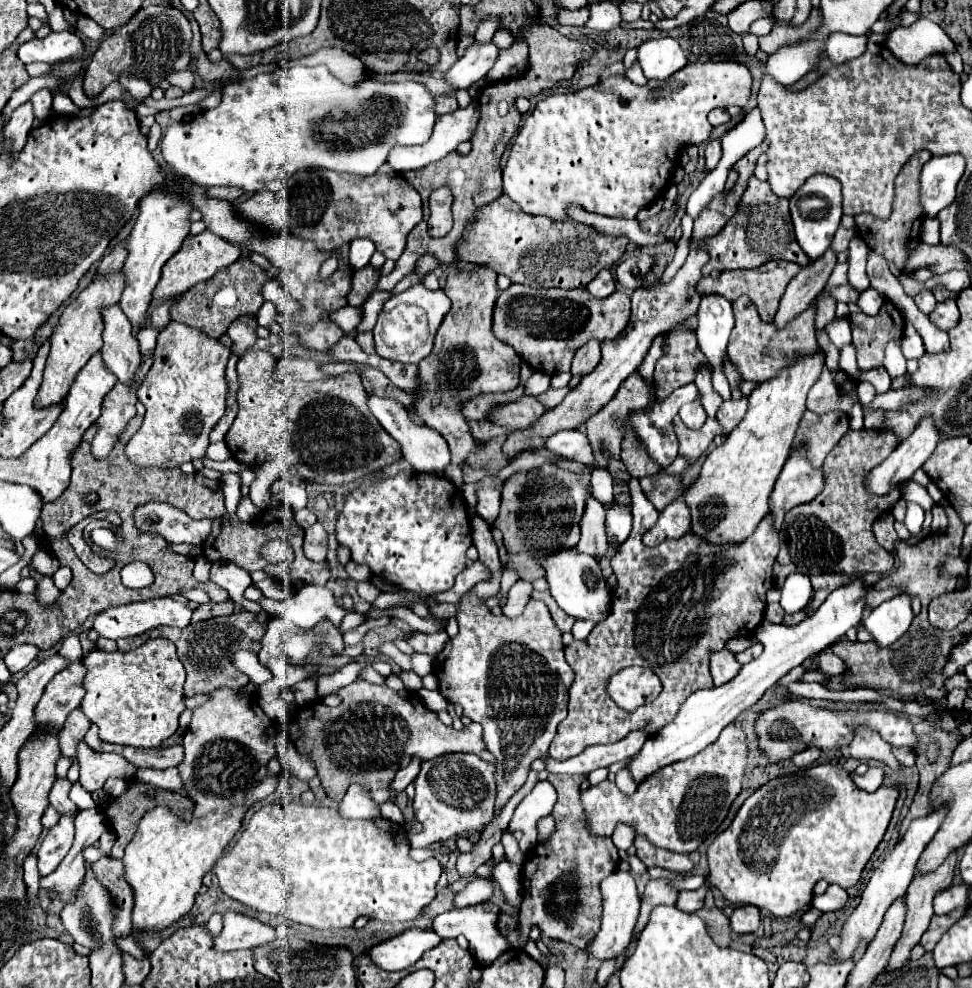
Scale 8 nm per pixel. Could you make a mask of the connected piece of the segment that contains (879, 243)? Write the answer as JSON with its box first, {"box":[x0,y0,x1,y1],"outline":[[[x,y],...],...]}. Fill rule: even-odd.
{"box":[855,151,931,269],"outline":[[[921,151],[915,153],[901,169],[901,173],[895,179],[895,197],[893,197],[893,213],[887,221],[881,221],[873,215],[861,213],[857,215],[855,223],[857,223],[857,231],[859,235],[865,239],[865,243],[869,245],[871,251],[881,253],[889,263],[893,263],[897,269],[903,267],[903,263],[907,263],[907,251],[911,251],[911,247],[915,243],[919,243],[919,225],[923,219],[921,207],[919,207],[919,177],[921,177],[921,167],[931,159],[931,153]]]}

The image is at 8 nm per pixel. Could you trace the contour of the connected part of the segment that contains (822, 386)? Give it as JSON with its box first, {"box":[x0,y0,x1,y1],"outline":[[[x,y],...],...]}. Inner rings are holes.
{"box":[807,367,853,414],"outline":[[[823,367],[819,381],[811,389],[807,397],[807,409],[813,413],[827,413],[827,411],[837,411],[838,413],[849,414],[853,407],[853,399],[842,397],[837,393],[837,387],[833,383],[833,375],[827,367]]]}

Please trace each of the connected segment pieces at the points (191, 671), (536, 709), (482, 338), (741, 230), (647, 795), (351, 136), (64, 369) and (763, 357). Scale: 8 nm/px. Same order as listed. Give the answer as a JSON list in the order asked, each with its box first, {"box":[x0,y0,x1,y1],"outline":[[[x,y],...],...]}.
[{"box":[117,611,267,695],"outline":[[[237,611],[229,617],[217,617],[209,621],[199,621],[195,625],[187,625],[183,629],[177,627],[155,627],[143,635],[129,637],[129,639],[119,639],[117,649],[119,651],[131,651],[135,649],[135,641],[147,641],[149,637],[165,637],[175,643],[177,655],[183,661],[187,669],[187,679],[185,679],[185,695],[197,695],[197,693],[211,693],[219,687],[245,687],[249,683],[247,675],[239,673],[231,665],[231,657],[235,651],[249,649],[249,651],[259,651],[261,649],[261,637],[267,627],[267,615],[265,613],[249,613],[249,611]]]},{"box":[433,515,573,821],"outline":[[[479,515],[471,521],[472,544],[479,551],[479,559],[491,569],[491,578],[485,583],[475,585],[469,589],[457,609],[457,621],[459,621],[459,633],[457,637],[449,639],[443,651],[435,659],[433,671],[439,677],[439,691],[443,697],[451,703],[457,703],[463,707],[463,715],[471,721],[483,725],[483,739],[489,749],[489,753],[495,757],[495,785],[497,785],[497,797],[495,797],[495,815],[493,821],[499,817],[503,805],[521,789],[521,785],[527,781],[529,767],[535,759],[547,755],[547,749],[555,737],[557,725],[567,717],[567,691],[573,683],[573,671],[565,661],[563,655],[563,641],[561,631],[555,627],[555,621],[551,619],[551,613],[547,611],[547,605],[543,601],[527,603],[525,611],[515,617],[495,617],[489,607],[485,605],[487,597],[493,597],[500,588],[502,566],[495,541],[491,537],[489,523],[481,519]]]},{"box":[413,265,521,488],"outline":[[[483,265],[475,271],[453,273],[447,277],[443,291],[451,299],[451,311],[445,315],[437,331],[431,355],[419,363],[421,387],[413,395],[417,401],[417,415],[427,427],[437,429],[449,443],[451,462],[445,468],[444,476],[461,488],[464,485],[463,465],[469,453],[475,451],[475,441],[461,415],[461,403],[479,393],[513,391],[519,387],[521,359],[513,347],[495,339],[491,331],[493,301],[499,295],[497,273],[491,271],[491,267]]]},{"box":[701,177,811,277],"outline":[[[757,177],[749,179],[749,187],[739,203],[739,211],[729,219],[725,229],[711,239],[703,239],[701,245],[705,253],[709,253],[709,263],[703,267],[703,277],[709,277],[713,271],[753,269],[771,259],[795,261],[801,267],[811,263],[811,259],[803,255],[803,249],[793,235],[793,225],[789,219],[789,199],[777,197],[771,191],[771,185],[767,181],[759,181]]]},{"box":[581,723,745,853],"outline":[[[731,723],[721,731],[719,739],[711,747],[705,747],[693,759],[659,769],[655,775],[639,783],[637,791],[627,799],[623,799],[623,795],[611,781],[603,781],[597,787],[581,791],[589,829],[595,835],[609,837],[615,825],[623,823],[625,817],[625,821],[635,825],[637,835],[645,835],[657,847],[675,853],[697,851],[697,847],[709,835],[713,835],[727,817],[731,803],[741,791],[745,763],[745,733]]]},{"box":[159,67,435,193],"outline":[[[291,67],[291,69],[277,69],[273,73],[265,73],[265,75],[257,75],[251,79],[237,79],[237,81],[229,81],[223,85],[223,101],[219,107],[209,109],[209,113],[197,113],[191,121],[181,121],[181,123],[173,123],[167,133],[163,135],[159,149],[163,153],[163,159],[167,163],[169,169],[173,169],[175,173],[191,179],[197,185],[203,187],[217,187],[217,185],[231,185],[231,187],[241,187],[243,191],[249,193],[257,193],[257,191],[279,191],[286,185],[288,177],[295,175],[299,169],[303,167],[327,167],[333,171],[347,171],[347,173],[357,173],[357,175],[371,175],[379,169],[381,163],[387,161],[387,153],[397,145],[421,145],[431,137],[433,131],[433,123],[435,123],[435,101],[433,95],[419,83],[415,81],[403,81],[403,83],[381,83],[381,81],[365,81],[361,83],[361,87],[349,87],[345,83],[341,83],[335,75],[329,73],[327,67]]]},{"box":[35,273,123,409],"outline":[[[115,273],[109,279],[101,279],[101,281],[93,281],[89,287],[85,287],[79,297],[75,301],[71,301],[61,317],[59,323],[53,327],[53,333],[49,337],[51,345],[49,345],[49,357],[47,357],[47,365],[45,365],[45,373],[43,373],[43,383],[39,387],[39,393],[35,397],[35,407],[43,409],[43,407],[51,407],[51,405],[59,405],[71,383],[75,381],[77,373],[83,369],[83,365],[101,349],[103,339],[101,339],[101,331],[103,331],[103,319],[101,319],[101,309],[107,305],[117,305],[119,297],[123,293],[123,275]]]},{"box":[727,295,817,381],"outline":[[[743,295],[733,303],[733,313],[735,313],[735,327],[731,331],[731,339],[727,345],[727,353],[739,373],[743,375],[745,381],[759,381],[771,379],[771,375],[779,375],[787,363],[795,363],[799,355],[807,355],[807,351],[815,351],[817,341],[815,341],[815,303],[811,303],[809,309],[805,309],[799,317],[795,317],[785,329],[777,329],[773,323],[761,321],[755,305]]]}]

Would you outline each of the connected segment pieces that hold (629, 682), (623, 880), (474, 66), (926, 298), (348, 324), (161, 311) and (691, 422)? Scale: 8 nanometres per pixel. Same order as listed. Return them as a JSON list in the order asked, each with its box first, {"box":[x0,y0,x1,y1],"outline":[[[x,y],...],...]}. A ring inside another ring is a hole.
[{"box":[607,667,661,711],"outline":[[[627,667],[611,677],[607,691],[621,709],[635,711],[657,699],[661,693],[661,681],[651,669]]]},{"box":[591,869,639,961],"outline":[[[619,869],[607,879],[603,879],[601,891],[603,891],[603,921],[601,921],[601,931],[597,933],[591,945],[591,955],[599,961],[607,961],[607,959],[619,957],[631,941],[633,927],[639,917],[639,897],[637,897],[635,879],[631,877],[631,873],[623,873]]]},{"box":[445,41,499,89],"outline":[[[489,41],[489,43],[473,43],[465,49],[465,55],[445,73],[445,79],[453,87],[463,87],[469,89],[475,81],[483,79],[489,69],[495,65],[499,59],[499,47]]]},{"box":[915,291,937,315],"outline":[[[921,291],[921,293],[915,297],[915,303],[917,303],[919,311],[923,311],[925,315],[929,315],[929,313],[935,309],[935,305],[937,305],[937,301],[935,301],[935,297],[933,297],[931,291]]]},{"box":[331,305,363,333],"outline":[[[345,305],[341,307],[339,311],[335,311],[331,315],[331,319],[345,331],[345,333],[351,333],[363,319],[363,309],[361,307],[351,307],[351,305]]]},{"box":[153,299,175,329],"outline":[[[169,299],[167,303],[163,303],[161,307],[157,307],[157,309],[155,309],[155,313],[153,313],[153,325],[155,325],[155,327],[163,329],[163,327],[167,327],[167,325],[171,323],[169,309],[171,309],[171,303],[173,303],[173,301],[175,301],[175,299]]]},{"box":[679,401,707,429],"outline":[[[693,401],[693,403],[687,403],[685,407],[681,407],[679,417],[683,419],[683,423],[689,429],[701,429],[703,423],[707,421],[707,413],[703,411],[703,405],[699,401]]]}]

